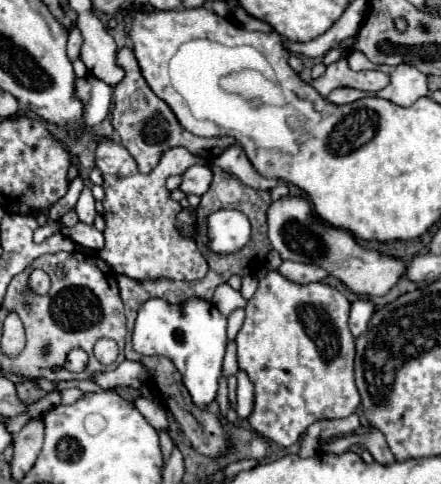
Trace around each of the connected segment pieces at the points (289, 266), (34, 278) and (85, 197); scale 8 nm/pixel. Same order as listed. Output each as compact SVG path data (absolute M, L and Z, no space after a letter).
M283 260L283 264L279 266L279 272L297 284L311 284L311 282L317 282L317 280L323 280L329 276L327 270L323 270L321 266L299 264L299 262L291 262L291 260Z
M33 270L33 274L29 276L29 286L37 294L45 294L45 290L49 290L49 276L43 270Z
M85 186L85 190L81 192L81 196L79 196L79 202L77 202L77 206L75 206L75 212L77 212L77 216L79 216L79 220L81 222L85 222L85 224L93 224L93 220L95 220L95 216L97 216L97 210L95 210L95 198L93 198L92 194L92 186Z

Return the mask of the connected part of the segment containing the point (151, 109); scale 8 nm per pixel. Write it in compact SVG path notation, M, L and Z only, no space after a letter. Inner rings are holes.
M121 48L117 54L117 62L121 62L121 68L125 70L125 78L121 84L117 84L113 88L113 98L115 98L115 108L113 108L113 128L121 138L121 144L129 150L129 154L135 158L137 166L141 172L151 172L157 166L157 160L161 156L163 150L167 150L169 146L183 146L187 148L191 154L205 158L205 160L213 160L217 158L225 148L235 144L235 138L231 136L221 136L221 138L201 138L195 136L191 132L187 132L185 128L181 128L181 124L177 122L175 114L171 112L171 108L153 94L153 90L149 88L149 84L145 82L137 58L133 54L131 48ZM135 92L143 92L141 100L133 100L131 96Z

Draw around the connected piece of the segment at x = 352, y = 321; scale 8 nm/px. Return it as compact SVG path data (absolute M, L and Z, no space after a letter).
M359 298L351 304L351 312L349 312L349 328L351 328L351 334L357 338L361 336L365 330L367 330L367 324L371 320L375 312L375 304L367 298Z

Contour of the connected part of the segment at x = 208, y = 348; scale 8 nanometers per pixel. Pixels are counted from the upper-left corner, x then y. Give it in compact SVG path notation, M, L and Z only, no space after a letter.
M151 298L141 304L133 330L133 348L142 355L167 356L183 376L197 406L215 400L219 378L223 376L223 356L227 346L227 318L203 298L189 298L185 304L169 304L163 298Z

